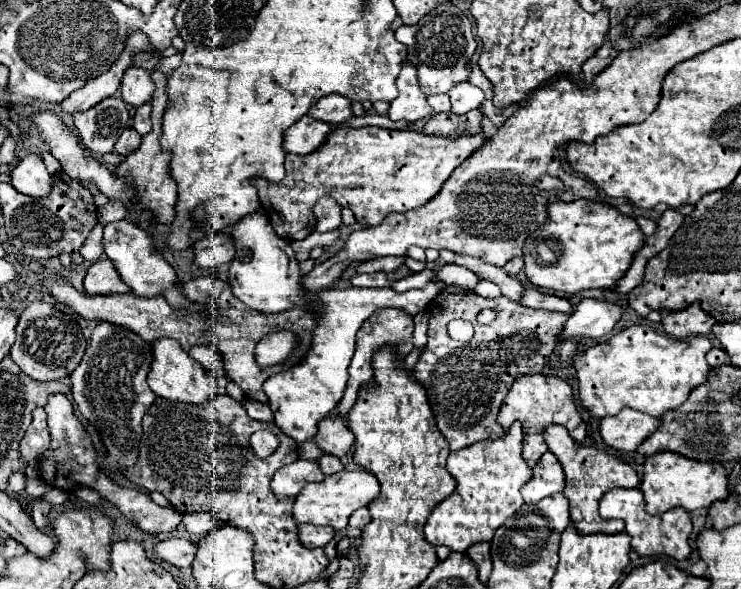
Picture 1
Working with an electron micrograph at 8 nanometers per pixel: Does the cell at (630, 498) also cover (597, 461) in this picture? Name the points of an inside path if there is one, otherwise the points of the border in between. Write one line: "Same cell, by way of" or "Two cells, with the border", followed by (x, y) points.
Two cells, with the border (625, 532), (626, 524), (622, 519), (602, 519), (599, 512), (599, 502), (606, 491), (617, 488), (639, 488)

